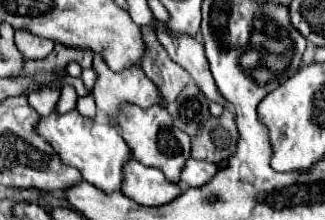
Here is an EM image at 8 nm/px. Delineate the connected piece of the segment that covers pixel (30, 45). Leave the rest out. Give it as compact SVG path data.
M16 31L16 47L24 55L24 59L44 59L54 49L54 43L28 31Z

